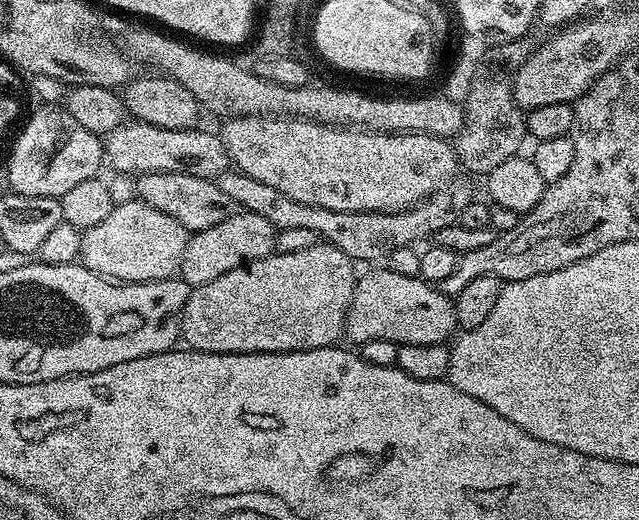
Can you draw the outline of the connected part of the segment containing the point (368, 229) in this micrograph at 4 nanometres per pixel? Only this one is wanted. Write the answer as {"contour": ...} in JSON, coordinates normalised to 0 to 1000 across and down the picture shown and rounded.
{"contour":[[[354,327],[338,338],[343,365],[362,381],[362,388],[379,408],[405,412],[405,419],[418,419],[430,440],[482,440],[490,442],[507,467],[521,469],[537,488],[543,488],[554,504],[584,500],[590,490],[607,488],[621,475],[651,471],[657,454],[676,456],[692,437],[690,408],[676,400],[676,390],[660,388],[635,400],[631,408],[538,408],[537,404],[512,404],[502,396],[480,396],[462,388],[462,381],[449,381],[449,373],[437,373],[430,358],[418,358],[418,350],[405,350],[387,335],[369,327]]]}

